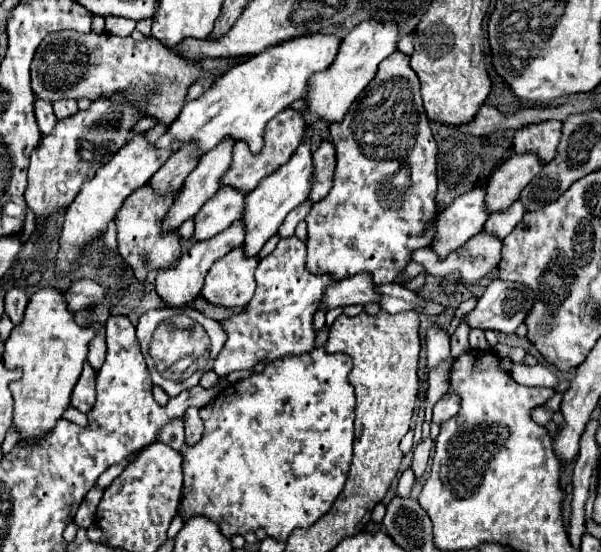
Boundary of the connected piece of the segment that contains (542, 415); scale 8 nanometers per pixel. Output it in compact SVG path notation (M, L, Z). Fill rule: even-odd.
M554 394L552 400L546 400L544 404L536 406L536 410L532 410L532 420L546 426L552 418L552 412L560 410L560 400L562 400L562 394Z

